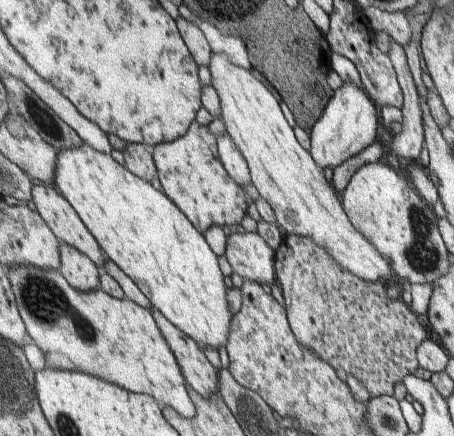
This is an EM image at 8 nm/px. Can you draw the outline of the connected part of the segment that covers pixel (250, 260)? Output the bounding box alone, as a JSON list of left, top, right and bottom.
[225,229,277,286]

